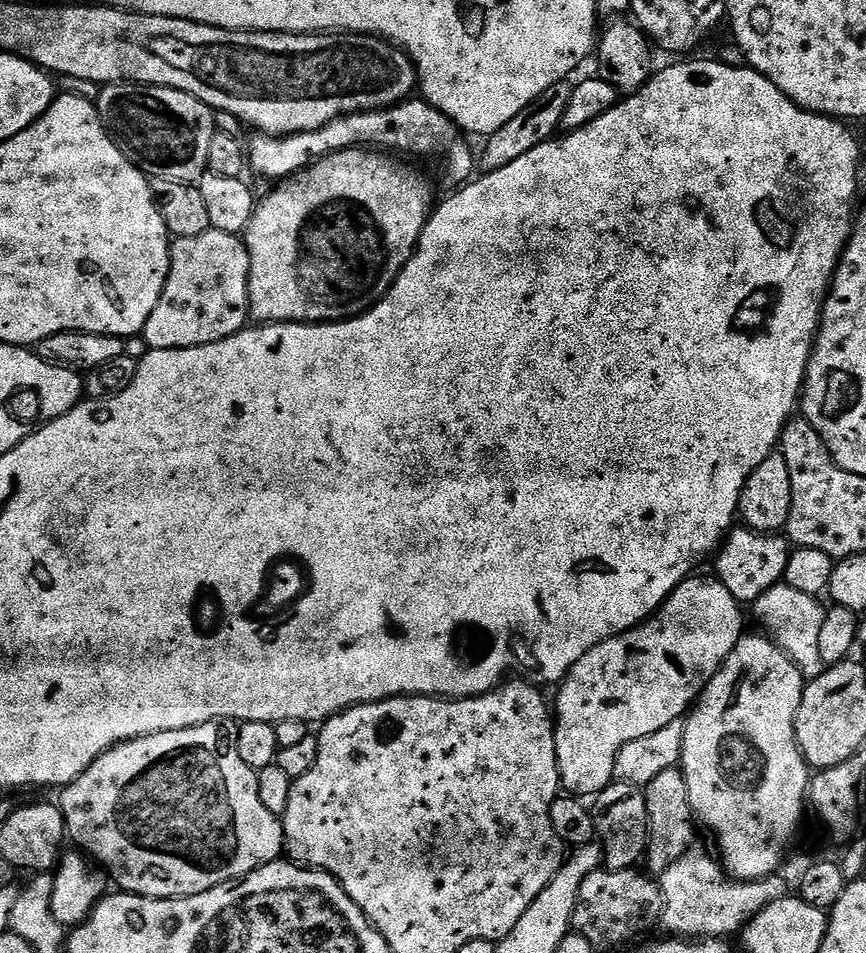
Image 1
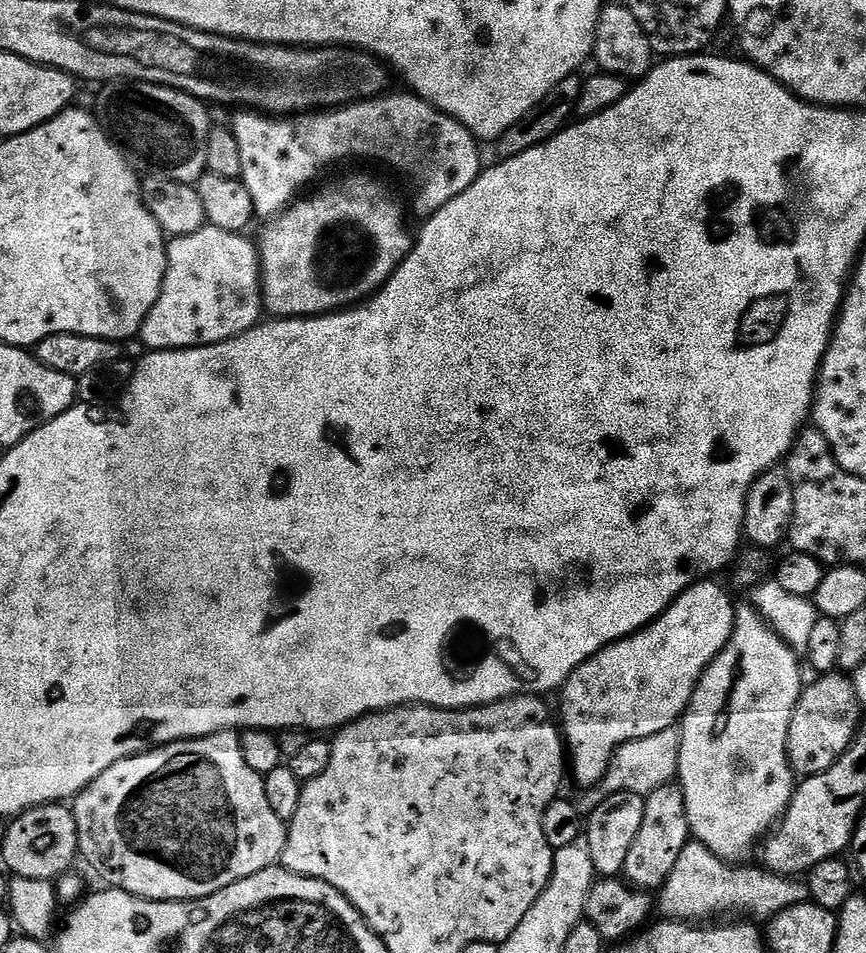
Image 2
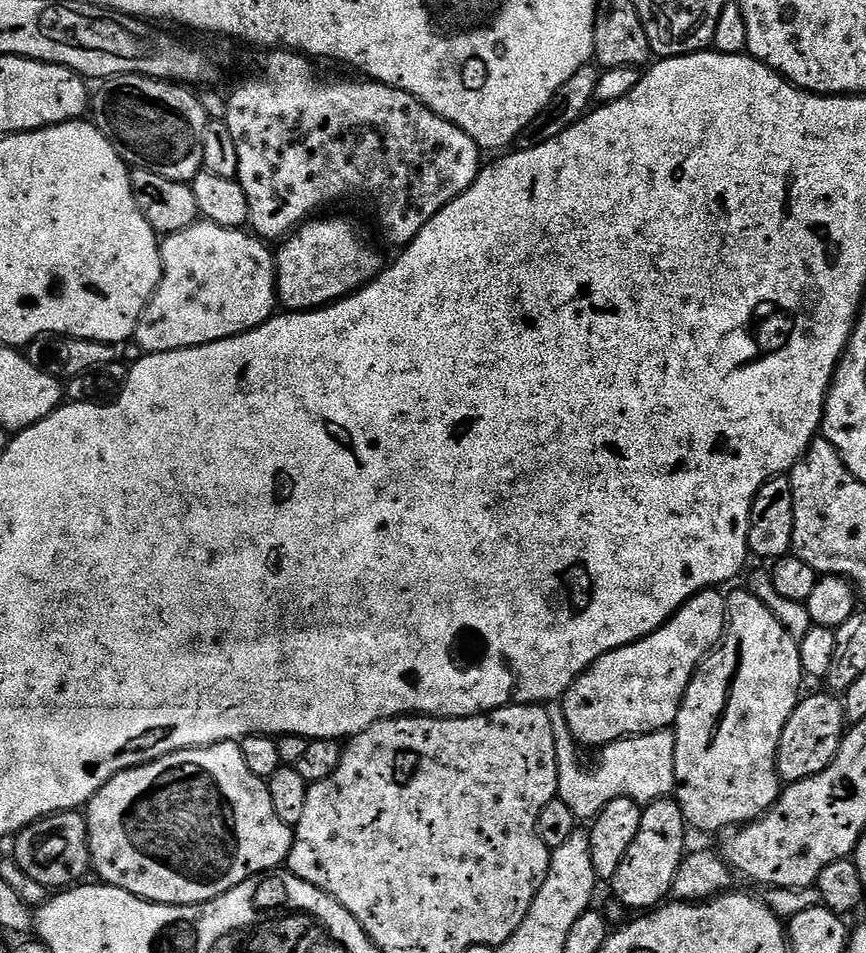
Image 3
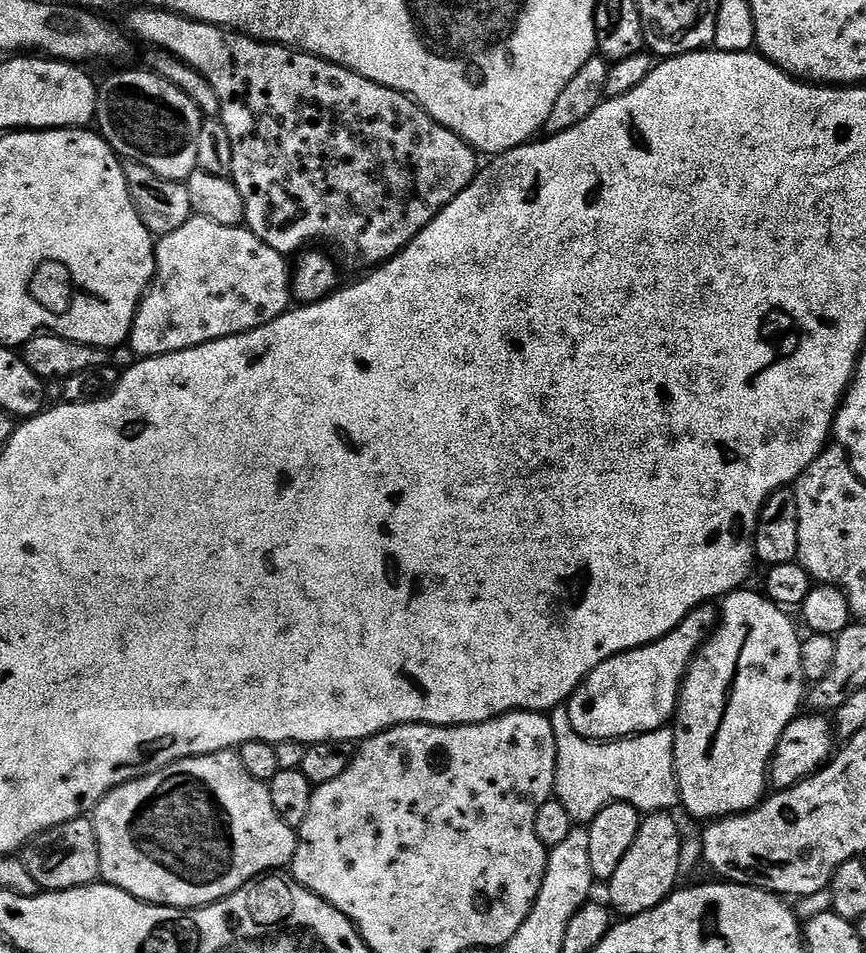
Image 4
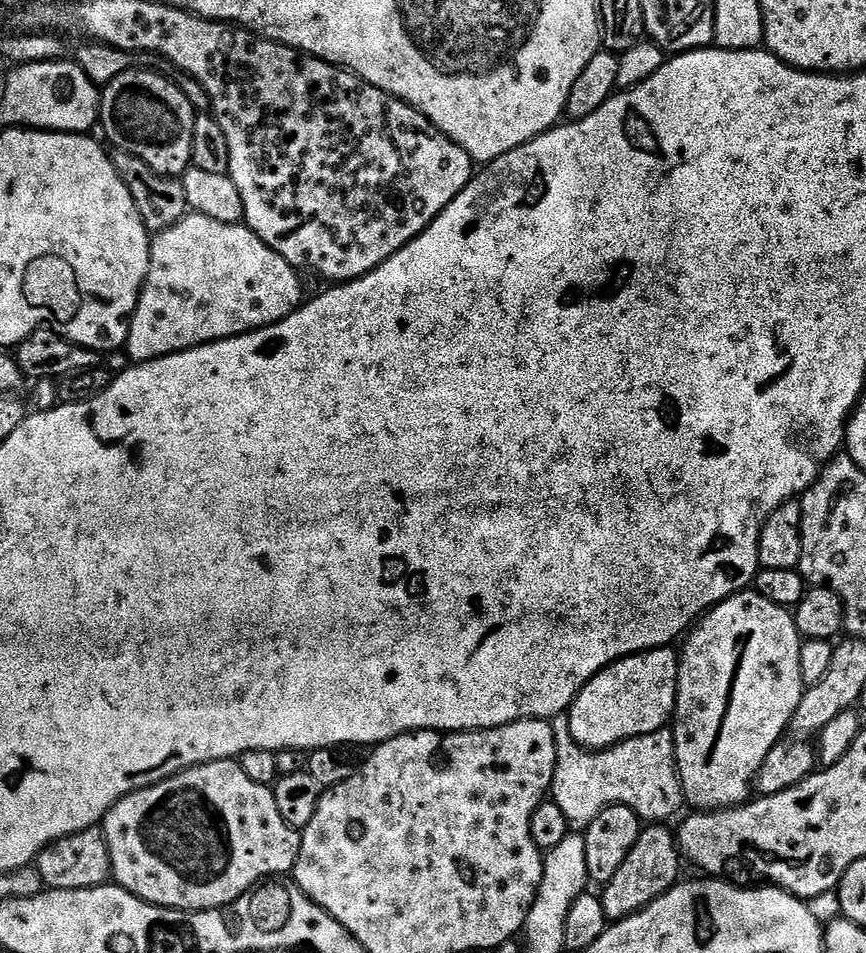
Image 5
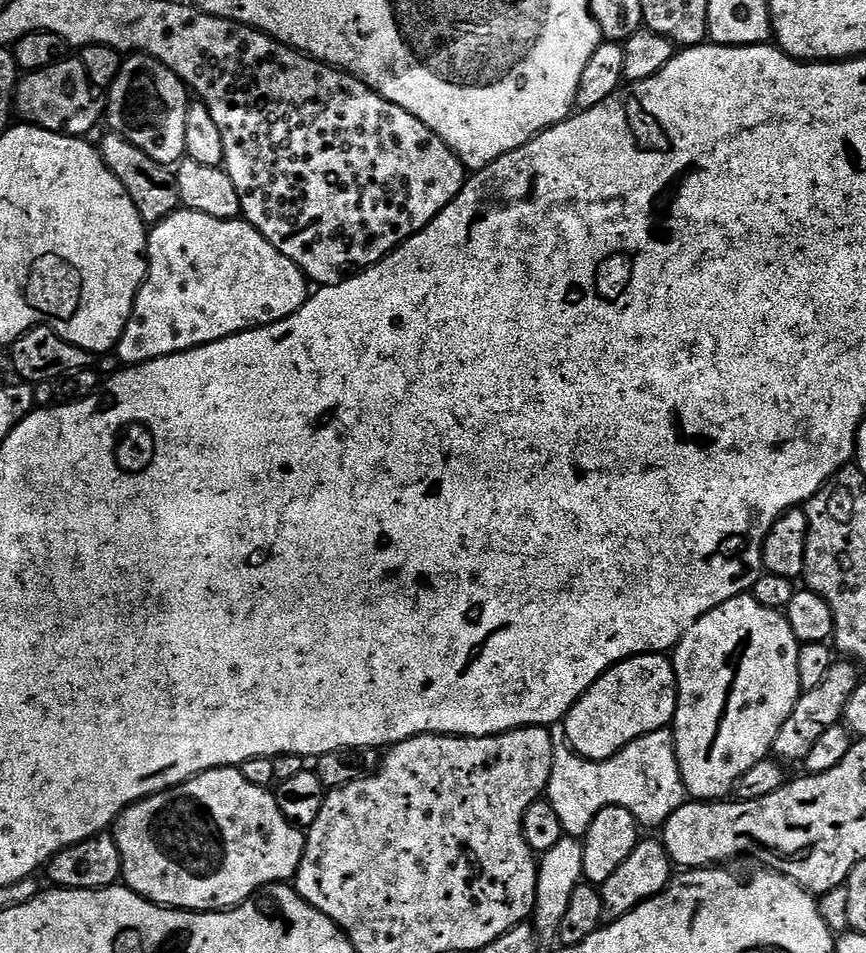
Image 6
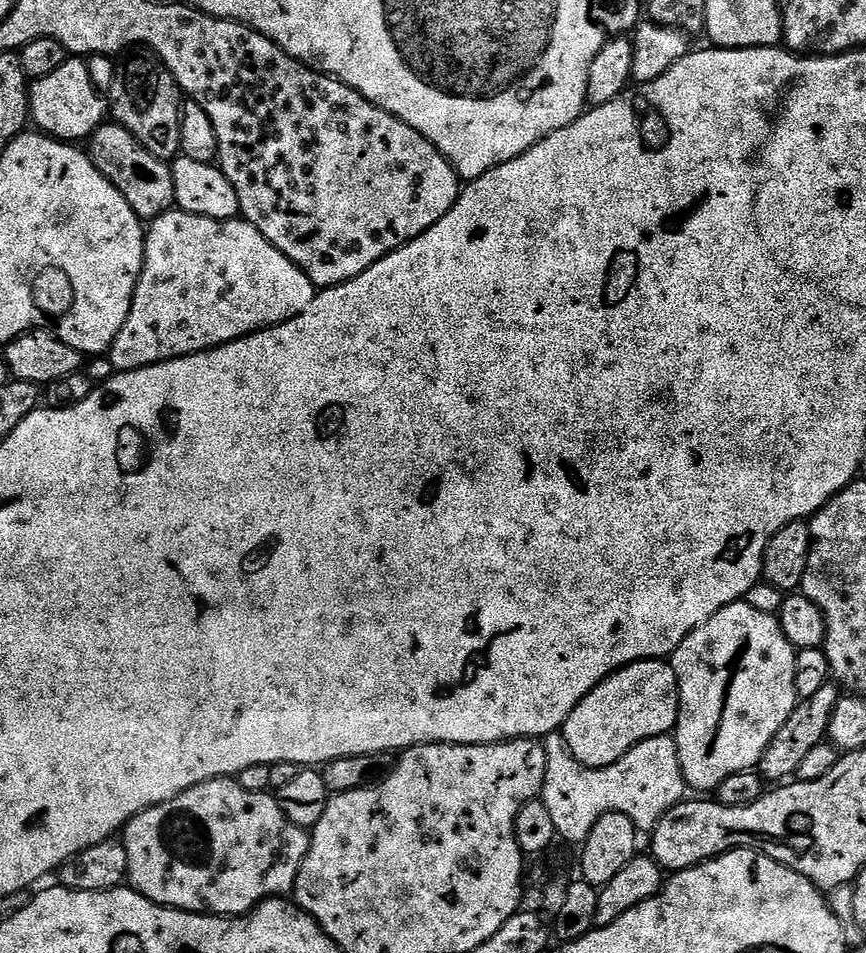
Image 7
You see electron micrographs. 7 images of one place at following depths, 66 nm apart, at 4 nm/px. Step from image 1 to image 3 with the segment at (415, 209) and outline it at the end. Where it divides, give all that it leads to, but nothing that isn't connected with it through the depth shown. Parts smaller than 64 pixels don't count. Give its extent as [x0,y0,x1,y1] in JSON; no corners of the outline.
[275,214,386,312]

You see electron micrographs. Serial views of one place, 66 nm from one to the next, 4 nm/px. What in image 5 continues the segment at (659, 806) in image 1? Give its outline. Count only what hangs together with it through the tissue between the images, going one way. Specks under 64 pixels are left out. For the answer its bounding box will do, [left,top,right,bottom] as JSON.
[602,822,682,921]

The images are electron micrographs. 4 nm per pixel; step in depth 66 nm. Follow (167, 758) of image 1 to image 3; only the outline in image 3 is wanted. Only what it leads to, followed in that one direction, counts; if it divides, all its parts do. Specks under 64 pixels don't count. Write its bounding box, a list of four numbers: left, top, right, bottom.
[84,740,294,904]

